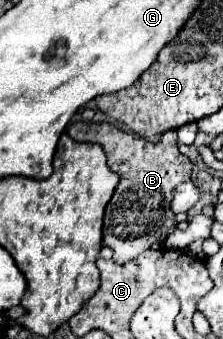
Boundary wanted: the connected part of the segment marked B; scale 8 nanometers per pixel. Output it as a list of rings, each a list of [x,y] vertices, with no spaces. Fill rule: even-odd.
[[[76,121],[68,127],[68,135],[76,141],[90,141],[90,143],[100,143],[106,151],[108,157],[108,165],[112,171],[116,171],[120,175],[120,185],[116,187],[110,203],[106,205],[106,215],[104,215],[104,245],[108,245],[114,251],[114,261],[116,263],[128,263],[132,261],[136,255],[144,253],[146,249],[152,247],[152,243],[164,241],[174,229],[176,229],[176,215],[170,209],[172,203],[172,195],[176,191],[176,185],[184,183],[190,179],[190,169],[192,169],[192,161],[182,155],[178,151],[177,130],[166,132],[157,143],[146,141],[142,137],[136,137],[132,133],[120,131],[118,127],[106,123],[106,121]]]

